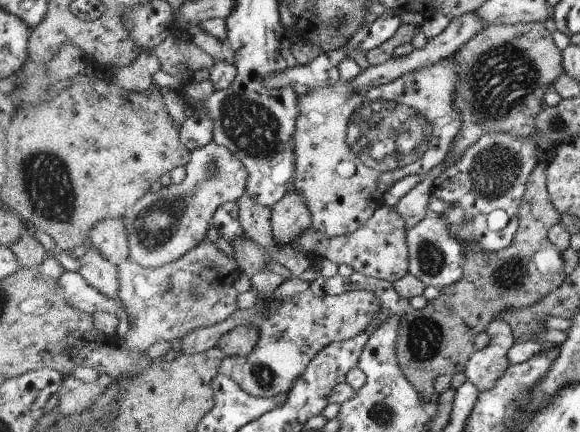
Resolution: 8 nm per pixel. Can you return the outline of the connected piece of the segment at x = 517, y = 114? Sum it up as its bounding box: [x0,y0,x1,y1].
[445,22,564,165]

